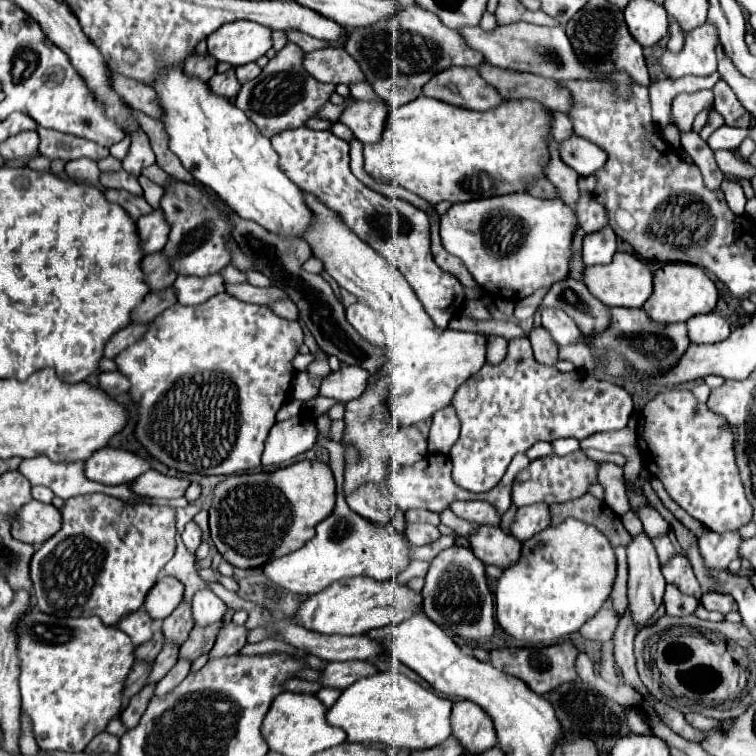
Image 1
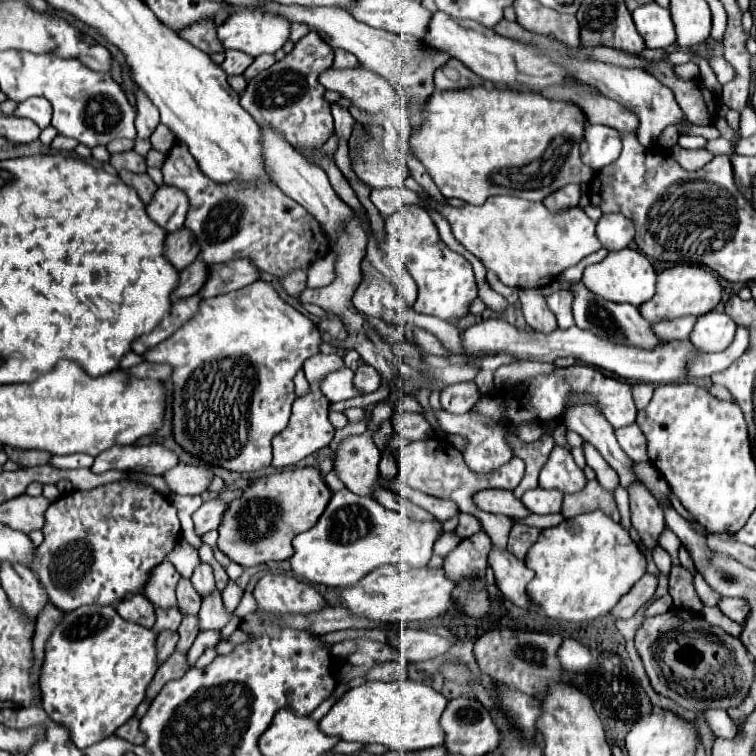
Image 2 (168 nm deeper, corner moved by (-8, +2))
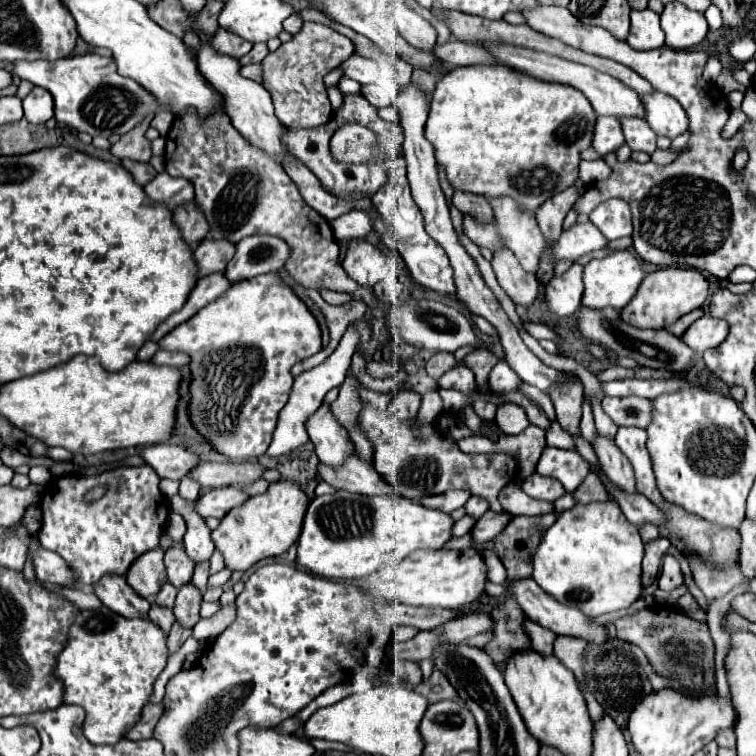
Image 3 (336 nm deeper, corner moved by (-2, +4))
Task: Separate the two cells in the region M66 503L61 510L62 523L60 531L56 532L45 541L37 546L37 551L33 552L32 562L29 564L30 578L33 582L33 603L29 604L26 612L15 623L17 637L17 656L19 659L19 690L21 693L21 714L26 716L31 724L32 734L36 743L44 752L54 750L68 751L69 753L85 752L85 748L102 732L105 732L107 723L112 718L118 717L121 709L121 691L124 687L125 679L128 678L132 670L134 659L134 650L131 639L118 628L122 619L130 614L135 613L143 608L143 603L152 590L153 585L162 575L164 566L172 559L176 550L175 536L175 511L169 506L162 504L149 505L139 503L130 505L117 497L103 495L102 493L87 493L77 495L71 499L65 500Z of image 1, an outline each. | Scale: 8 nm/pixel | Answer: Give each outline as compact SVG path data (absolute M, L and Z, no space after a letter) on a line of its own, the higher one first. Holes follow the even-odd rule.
M102 493L77 495L65 501L64 507L60 509L63 518L60 531L37 546L29 564L33 603L40 611L53 617L94 616L110 627L118 626L123 618L143 608L149 591L174 555L177 533L175 511L157 503L130 505Z
M34 603L15 623L17 656L19 659L19 690L21 714L31 724L36 743L44 752L54 750L69 753L85 752L85 748L102 732L107 723L118 717L121 691L132 670L134 650L131 639L118 626L110 627L92 617L53 617L40 611Z

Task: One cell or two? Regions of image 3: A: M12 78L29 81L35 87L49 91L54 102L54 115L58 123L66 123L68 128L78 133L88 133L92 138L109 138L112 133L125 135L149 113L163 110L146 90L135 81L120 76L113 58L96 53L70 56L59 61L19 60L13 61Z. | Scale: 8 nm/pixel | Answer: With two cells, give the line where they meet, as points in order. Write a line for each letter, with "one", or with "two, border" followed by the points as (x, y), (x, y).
A: one

